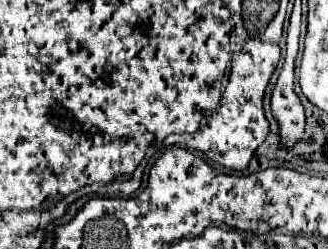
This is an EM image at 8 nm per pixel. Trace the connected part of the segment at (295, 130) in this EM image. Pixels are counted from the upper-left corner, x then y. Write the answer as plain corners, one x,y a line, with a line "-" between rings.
289,18
287,54
271,96
271,112
279,124
279,140
283,148
293,148
303,138
305,130
305,110
301,100
293,92
293,68
299,42
299,24
301,18

